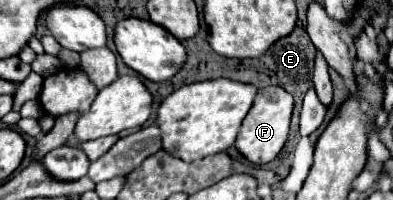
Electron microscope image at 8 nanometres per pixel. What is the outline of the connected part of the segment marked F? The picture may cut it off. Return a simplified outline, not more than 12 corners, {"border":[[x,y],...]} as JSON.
{"border":[[259,89],[235,147],[273,161],[287,141],[293,95]]}

